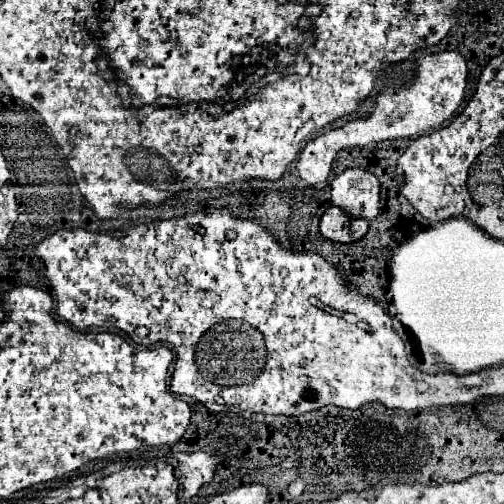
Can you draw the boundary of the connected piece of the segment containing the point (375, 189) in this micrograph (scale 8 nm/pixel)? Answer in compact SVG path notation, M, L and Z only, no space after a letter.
M346 168L342 174L338 174L332 180L332 204L344 208L348 214L372 220L380 212L380 190L382 184L376 178L376 174L368 168Z

